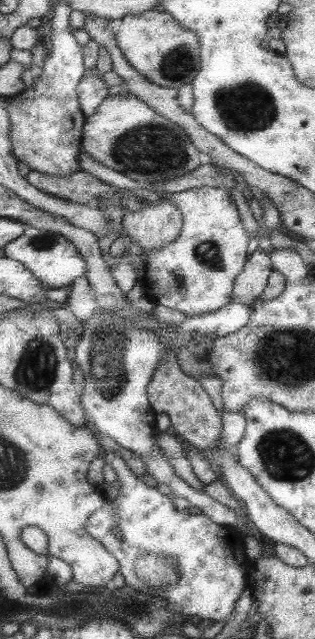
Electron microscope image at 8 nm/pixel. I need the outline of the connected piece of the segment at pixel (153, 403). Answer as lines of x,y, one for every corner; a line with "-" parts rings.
168,352
166,358
154,370
154,376
150,378
151,382
147,387
149,405
157,414
168,415
171,421
170,432
178,435
184,443
190,443
203,454
208,454
220,443
220,429
222,429
220,412
214,407
200,381
181,370
176,354

